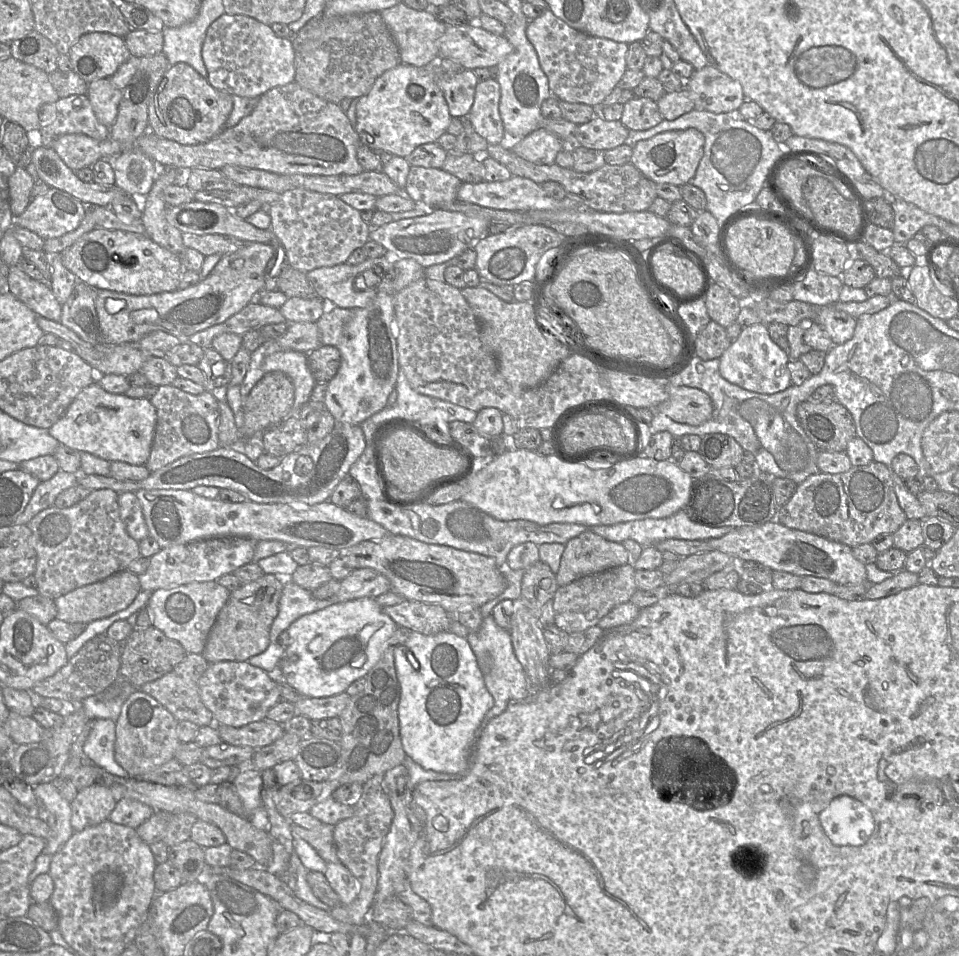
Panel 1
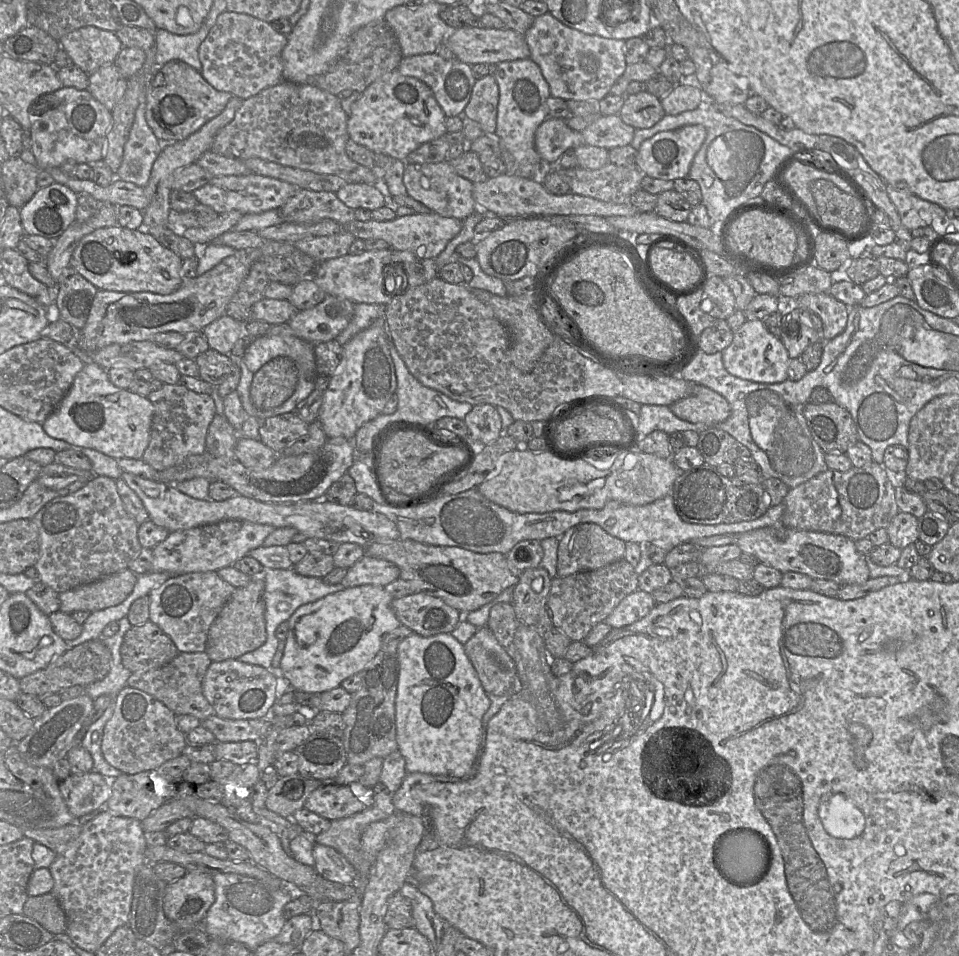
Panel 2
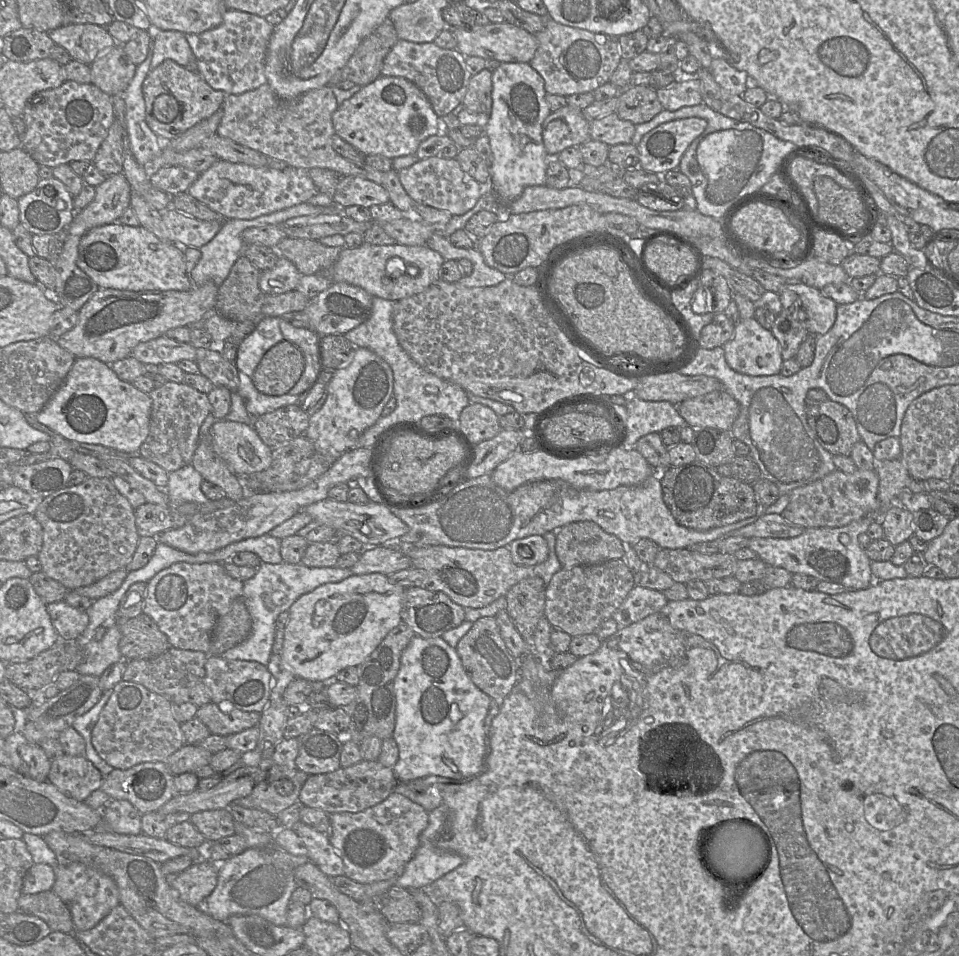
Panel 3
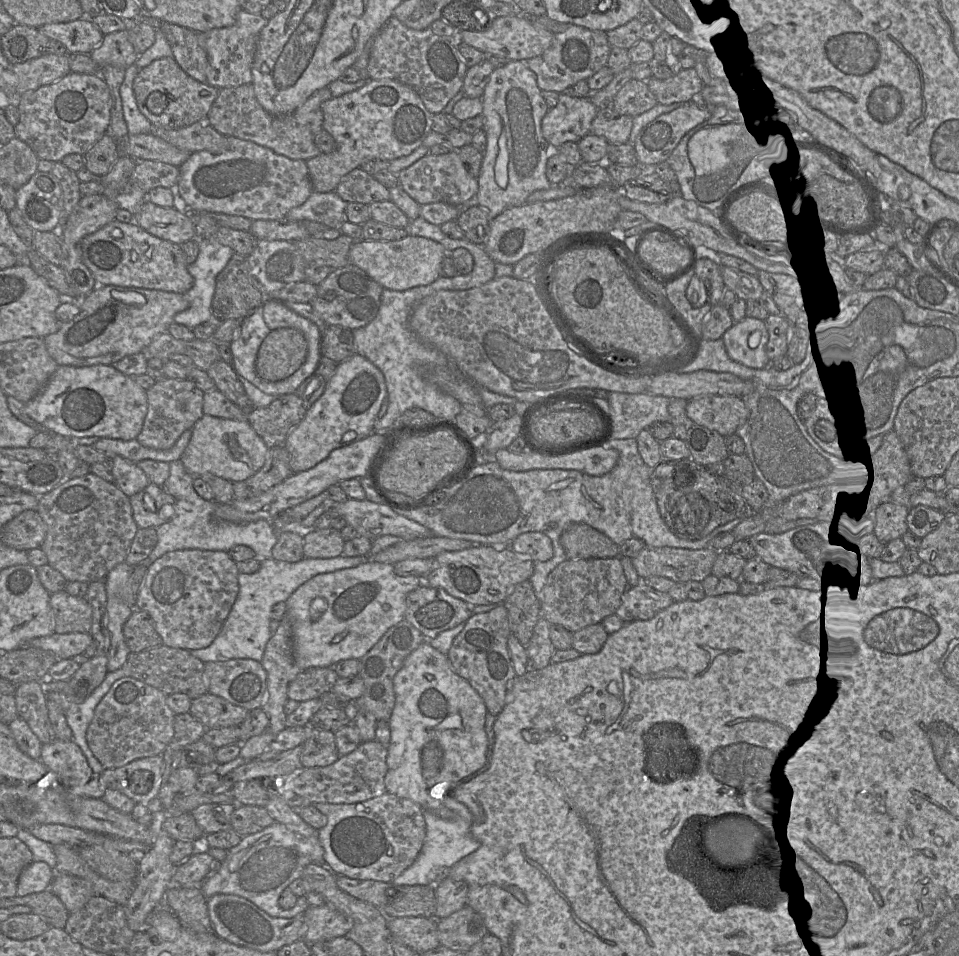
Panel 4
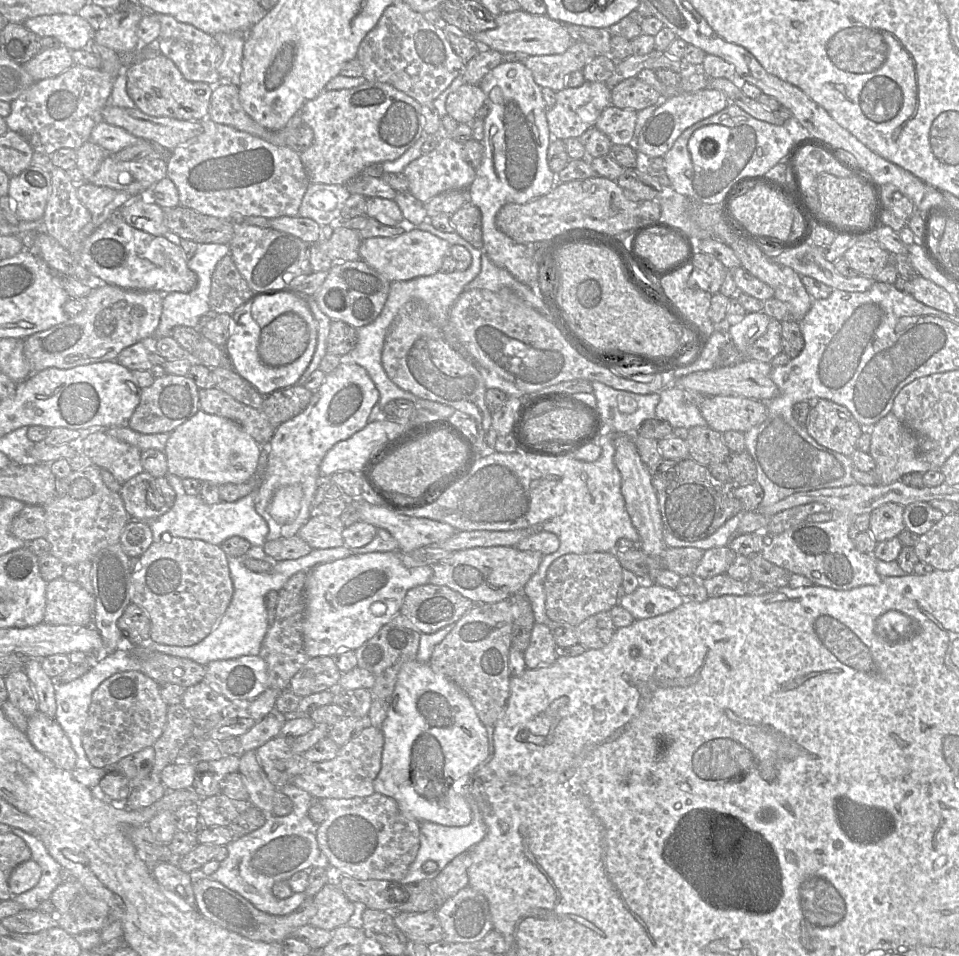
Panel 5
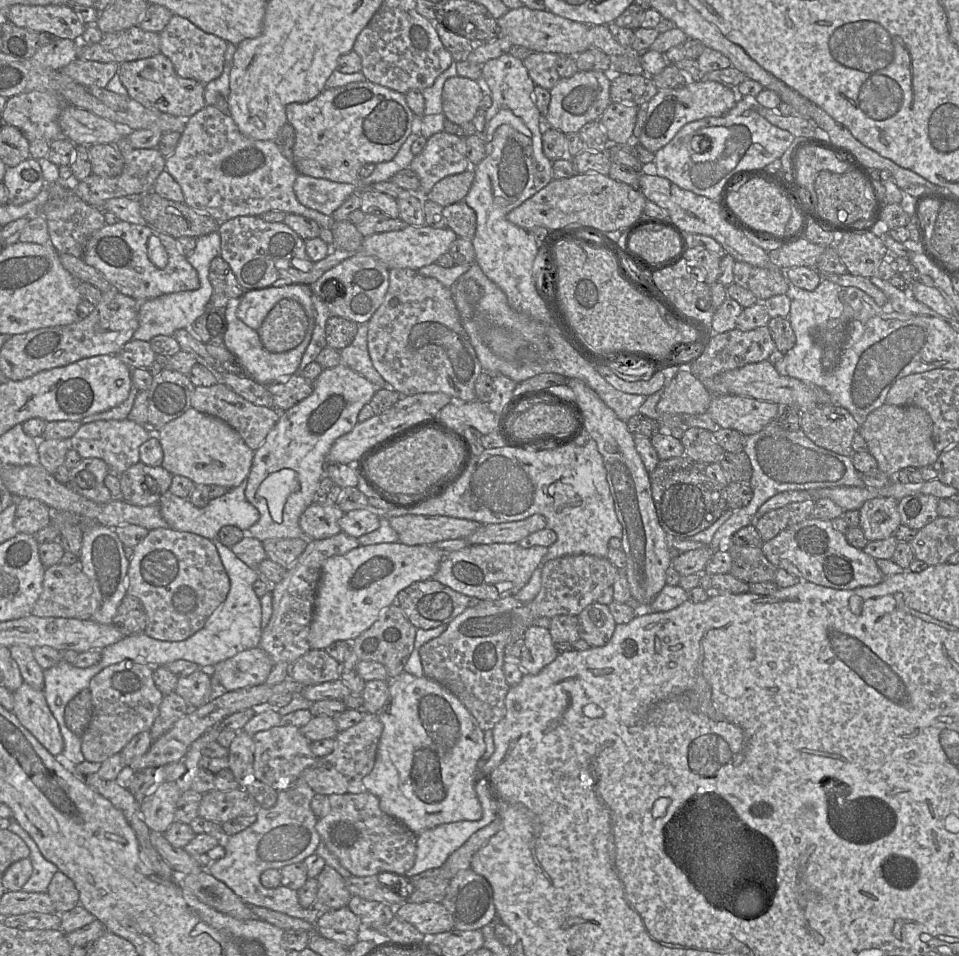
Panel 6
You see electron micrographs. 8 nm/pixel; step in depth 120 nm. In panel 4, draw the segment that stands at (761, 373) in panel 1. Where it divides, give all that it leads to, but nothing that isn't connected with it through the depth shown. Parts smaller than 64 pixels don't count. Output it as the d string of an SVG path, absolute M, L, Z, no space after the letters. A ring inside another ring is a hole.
M745 317L734 323L722 337L728 356L735 362L753 369L770 366L766 354L769 339L765 321Z

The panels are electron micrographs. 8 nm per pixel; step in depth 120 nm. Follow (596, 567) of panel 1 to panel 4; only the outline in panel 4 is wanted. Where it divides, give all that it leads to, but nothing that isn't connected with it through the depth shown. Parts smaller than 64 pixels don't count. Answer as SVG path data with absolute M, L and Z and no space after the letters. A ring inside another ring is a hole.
M585 523L568 525L560 536L560 543L570 560L620 556L619 545Z

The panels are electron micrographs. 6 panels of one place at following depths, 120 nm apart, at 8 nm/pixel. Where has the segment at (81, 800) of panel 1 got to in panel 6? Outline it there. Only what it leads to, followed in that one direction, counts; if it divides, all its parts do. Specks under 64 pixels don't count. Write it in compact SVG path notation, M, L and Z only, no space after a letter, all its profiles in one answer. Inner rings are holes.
M24 682L13 692L12 712L20 723L53 756L63 752L64 742L57 720L51 713L43 691L36 690Z

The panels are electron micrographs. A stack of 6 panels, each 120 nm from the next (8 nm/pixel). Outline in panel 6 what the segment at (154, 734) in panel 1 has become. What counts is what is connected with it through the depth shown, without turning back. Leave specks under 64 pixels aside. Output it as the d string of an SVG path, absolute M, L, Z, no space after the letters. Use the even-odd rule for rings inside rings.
M125 660L110 665L90 681L92 717L81 737L81 750L85 760L102 763L122 749L137 734L150 731L159 715L163 694L153 680L153 667Z

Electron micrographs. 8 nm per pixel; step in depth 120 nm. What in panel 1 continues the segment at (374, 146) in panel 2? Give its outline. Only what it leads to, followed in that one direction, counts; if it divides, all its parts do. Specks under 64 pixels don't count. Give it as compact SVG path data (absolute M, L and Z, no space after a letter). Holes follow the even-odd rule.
M401 62L378 77L369 92L358 98L355 131L358 133L361 143L370 149L383 150L405 158L418 146L437 142L440 136L447 132L451 118L443 92L436 83L436 62L423 67L415 67Z

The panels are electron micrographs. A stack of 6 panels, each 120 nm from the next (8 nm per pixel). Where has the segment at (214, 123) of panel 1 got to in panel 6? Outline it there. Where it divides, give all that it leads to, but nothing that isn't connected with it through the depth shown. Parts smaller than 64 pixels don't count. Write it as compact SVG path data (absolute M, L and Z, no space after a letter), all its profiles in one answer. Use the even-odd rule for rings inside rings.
M164 54L119 64L117 74L127 90L128 96L148 109L188 119L206 106L205 84L181 78L174 70L171 60Z

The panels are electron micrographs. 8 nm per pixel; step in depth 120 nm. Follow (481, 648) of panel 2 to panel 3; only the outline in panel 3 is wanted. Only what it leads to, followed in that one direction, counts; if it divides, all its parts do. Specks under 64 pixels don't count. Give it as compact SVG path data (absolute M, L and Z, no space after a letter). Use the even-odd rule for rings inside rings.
M495 617L475 621L455 649L473 683L501 706L519 679L519 662L507 649Z

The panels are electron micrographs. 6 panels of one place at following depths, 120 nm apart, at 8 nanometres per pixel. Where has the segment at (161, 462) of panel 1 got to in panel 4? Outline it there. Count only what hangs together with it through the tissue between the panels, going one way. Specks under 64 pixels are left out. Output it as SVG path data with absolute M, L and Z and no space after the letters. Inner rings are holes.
M166 378L164 381L155 382L151 388L146 390L146 394L148 410L137 440L147 448L156 450L171 449L179 437L186 430L190 430L204 415L204 392L187 379Z

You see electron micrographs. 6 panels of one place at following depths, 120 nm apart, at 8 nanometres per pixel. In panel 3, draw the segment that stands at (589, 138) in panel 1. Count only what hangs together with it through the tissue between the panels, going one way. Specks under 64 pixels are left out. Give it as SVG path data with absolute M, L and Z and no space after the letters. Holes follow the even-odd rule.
M611 113L590 121L590 137L609 146L629 144L635 132L635 124Z

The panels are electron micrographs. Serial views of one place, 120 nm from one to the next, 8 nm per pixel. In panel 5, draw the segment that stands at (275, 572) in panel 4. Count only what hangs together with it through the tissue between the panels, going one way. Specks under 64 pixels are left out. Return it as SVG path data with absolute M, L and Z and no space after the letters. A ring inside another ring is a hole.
M346 546L313 549L308 555L298 559L277 561L269 573L250 571L245 567L242 559L227 556L233 583L233 596L227 610L217 621L209 635L192 646L171 646L150 641L150 647L167 655L193 660L202 666L217 660L237 659L241 656L257 656L268 629L265 595L270 591L278 592L288 579L297 572L309 572L319 564L333 562L351 555L353 555L353 549Z

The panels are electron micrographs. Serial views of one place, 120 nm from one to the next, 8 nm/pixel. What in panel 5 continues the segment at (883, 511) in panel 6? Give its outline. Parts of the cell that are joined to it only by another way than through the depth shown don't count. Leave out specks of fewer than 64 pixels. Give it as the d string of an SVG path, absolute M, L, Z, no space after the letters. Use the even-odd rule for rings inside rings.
M886 503L870 513L869 531L877 543L890 540L906 528L903 520L904 507Z

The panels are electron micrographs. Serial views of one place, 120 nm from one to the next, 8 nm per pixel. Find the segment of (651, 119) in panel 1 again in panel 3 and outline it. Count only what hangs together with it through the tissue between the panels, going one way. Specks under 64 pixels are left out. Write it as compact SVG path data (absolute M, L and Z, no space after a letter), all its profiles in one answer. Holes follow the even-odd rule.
M638 85L620 90L621 94L615 110L615 114L620 119L635 125L642 124L650 121L663 110L656 90L649 85Z

